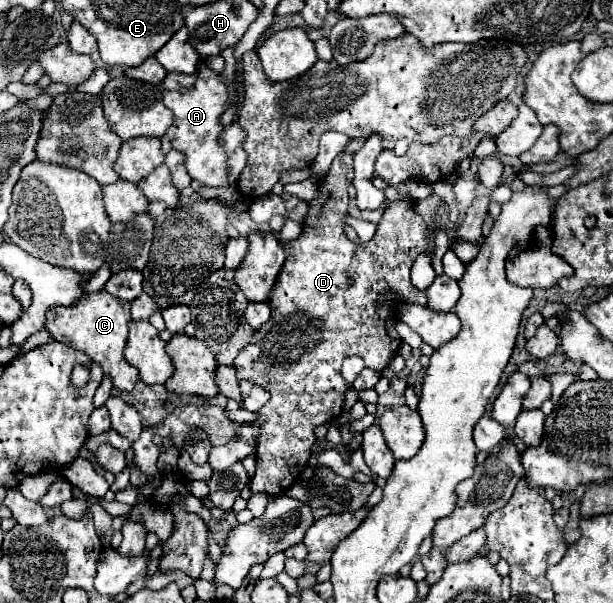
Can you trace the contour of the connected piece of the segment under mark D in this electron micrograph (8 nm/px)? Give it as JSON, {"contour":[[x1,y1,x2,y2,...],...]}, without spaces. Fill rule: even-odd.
{"contour":[[441,137,431,145,413,143,403,157,383,151,375,163,375,171,389,185,397,187,403,199,385,209,375,237,363,245,351,243,343,231,347,215,347,171,353,167,353,155,343,151,335,157,331,171,319,183,317,197,309,203,303,233,285,243,287,259,267,299,271,317,253,333,249,345,241,349,233,363,237,379,251,381,271,393,271,399,257,411,259,417,251,423,259,427,259,463,251,478,253,493,283,495,307,467,311,449,317,443,315,427,343,413,345,393,349,389,341,377,345,357,359,355,367,367,383,371,397,355,401,339,395,331,395,309,391,309,391,317,383,317,375,301,379,293,393,289,405,303,425,305,425,293,411,283,409,271,417,255,431,249,431,243,425,239,425,221,413,211,403,183,407,179,435,183,443,179,443,173,447,179,461,159,473,155,483,137]]}

